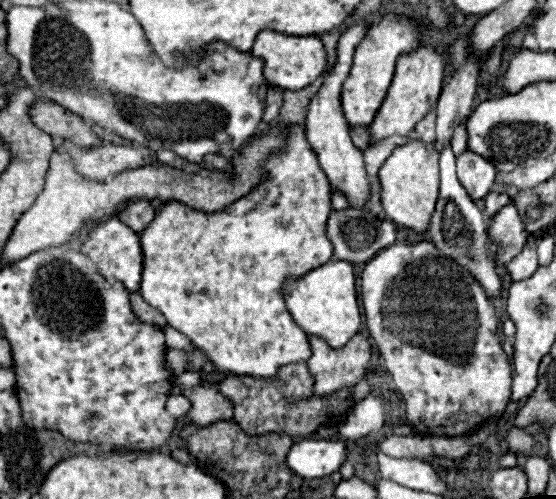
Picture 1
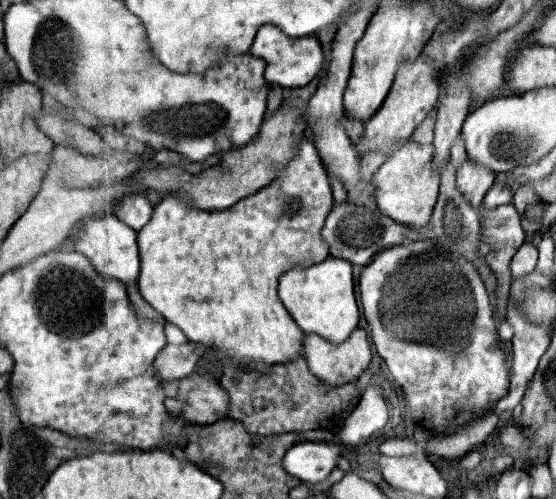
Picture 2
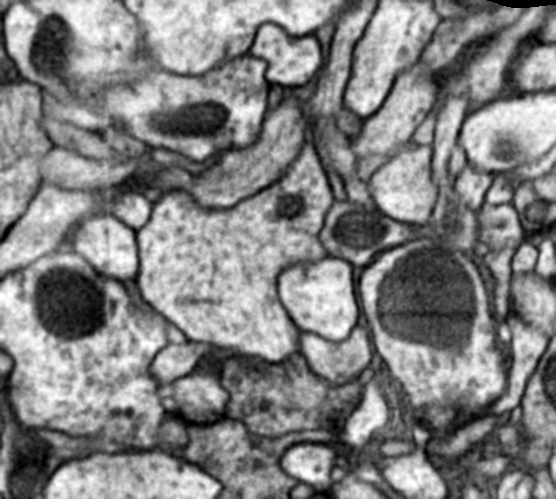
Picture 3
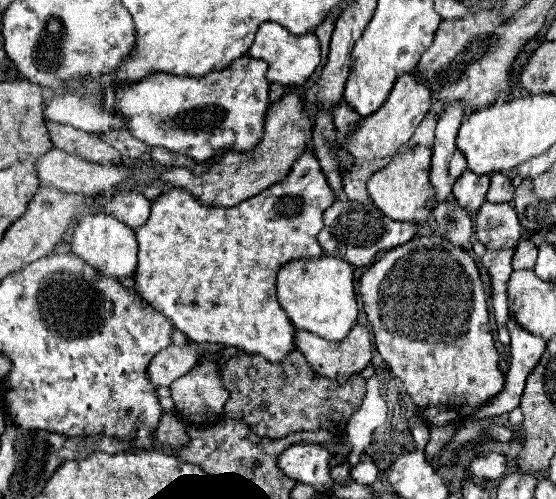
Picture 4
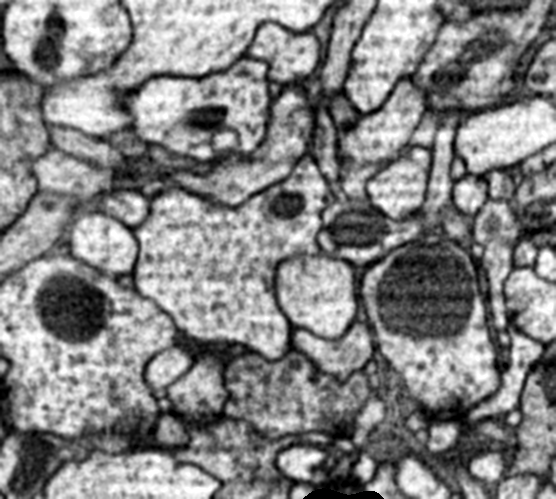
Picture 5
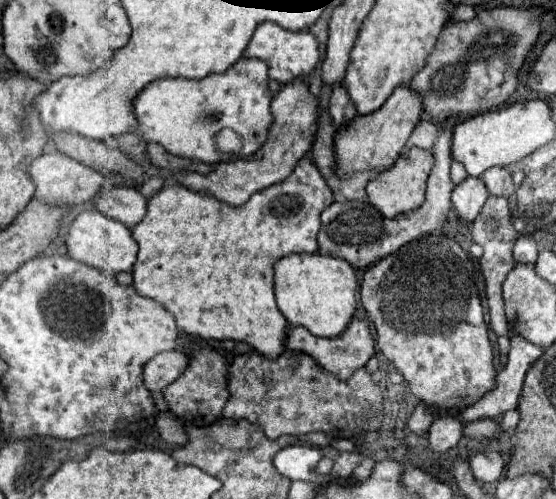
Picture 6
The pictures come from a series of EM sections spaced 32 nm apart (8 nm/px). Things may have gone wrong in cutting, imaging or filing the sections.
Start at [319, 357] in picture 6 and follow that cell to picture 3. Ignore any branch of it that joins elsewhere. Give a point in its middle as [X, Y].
[338, 362]

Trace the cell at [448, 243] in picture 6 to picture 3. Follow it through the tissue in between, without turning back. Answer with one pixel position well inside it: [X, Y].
[430, 317]

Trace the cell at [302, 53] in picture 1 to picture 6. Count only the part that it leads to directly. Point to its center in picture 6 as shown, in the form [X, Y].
[290, 55]

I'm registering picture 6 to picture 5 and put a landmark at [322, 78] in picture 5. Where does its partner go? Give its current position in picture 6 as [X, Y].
[322, 78]

